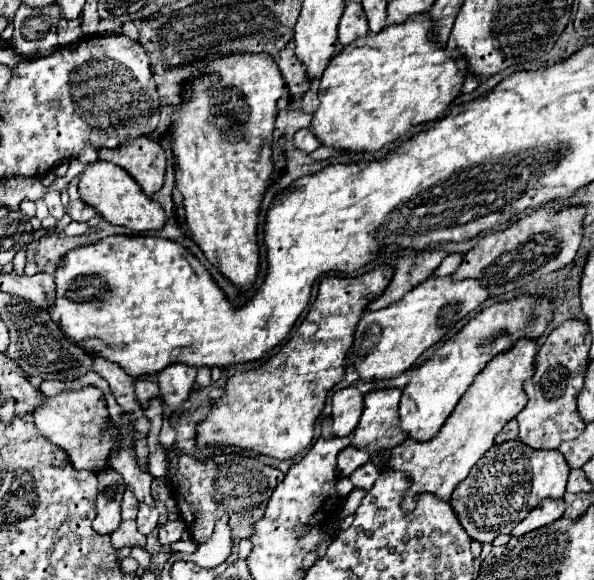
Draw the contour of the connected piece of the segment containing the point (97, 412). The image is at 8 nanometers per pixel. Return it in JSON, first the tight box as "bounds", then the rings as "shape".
{"bounds":[34,386,112,472],"shape":[[[84,386],[80,390],[64,390],[56,396],[44,398],[44,402],[34,410],[34,422],[42,436],[66,450],[74,468],[100,472],[108,466],[108,454],[112,450],[112,424],[108,422],[108,408],[100,388]]]}

